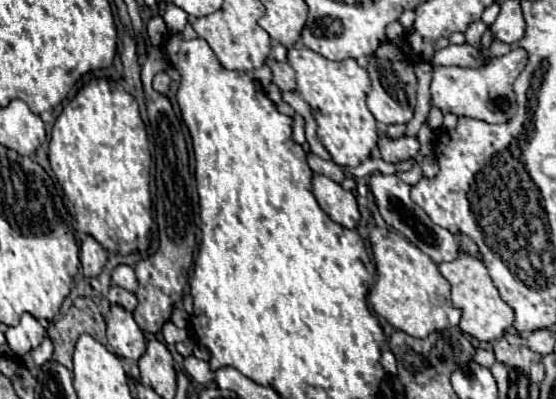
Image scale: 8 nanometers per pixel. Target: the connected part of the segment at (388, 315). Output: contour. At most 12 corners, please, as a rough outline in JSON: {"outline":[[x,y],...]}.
{"outline":[[369,232],[369,306],[415,338],[453,328],[449,282],[417,246]]}

